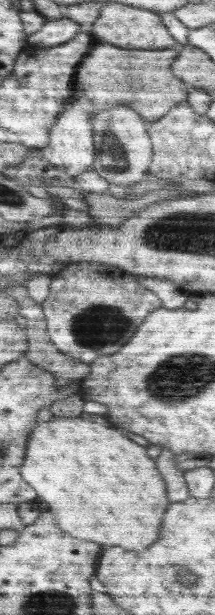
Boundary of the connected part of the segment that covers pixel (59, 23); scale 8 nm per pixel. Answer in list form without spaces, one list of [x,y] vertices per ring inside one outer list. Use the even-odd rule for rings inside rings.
[[[47,18],[37,32],[28,35],[26,42],[29,46],[49,49],[63,45],[63,42],[67,42],[67,40],[71,41],[71,38],[75,38],[76,34],[83,32],[81,28],[87,28],[87,26],[81,26],[81,24],[73,22],[70,18]]]

